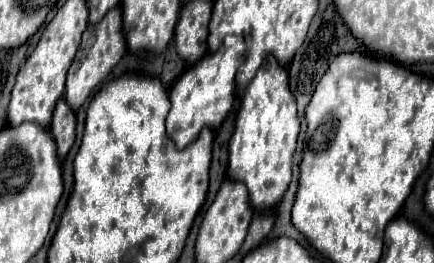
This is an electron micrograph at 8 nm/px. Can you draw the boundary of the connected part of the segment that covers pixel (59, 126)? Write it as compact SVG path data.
M62 97L56 103L54 109L54 117L52 117L52 125L50 125L50 133L56 141L58 147L58 157L64 159L66 153L70 151L72 143L74 143L74 131L76 131L76 115L74 111L68 107L66 99Z

